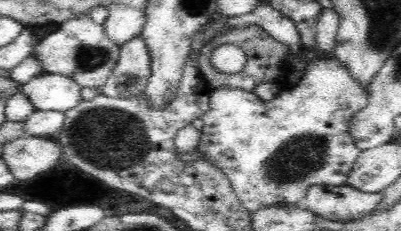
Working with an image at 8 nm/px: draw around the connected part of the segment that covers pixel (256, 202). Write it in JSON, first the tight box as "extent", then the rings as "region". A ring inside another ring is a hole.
{"extent":[198,51,369,211],"region":[[[317,51],[316,57],[307,62],[304,77],[293,87],[281,90],[272,101],[262,101],[254,92],[245,89],[220,87],[209,95],[209,110],[202,115],[198,149],[205,159],[220,169],[231,181],[242,205],[256,211],[270,205],[298,205],[305,207],[308,188],[312,185],[341,186],[361,152],[348,131],[350,119],[368,105],[369,93],[342,65],[335,55],[325,57]]]}

